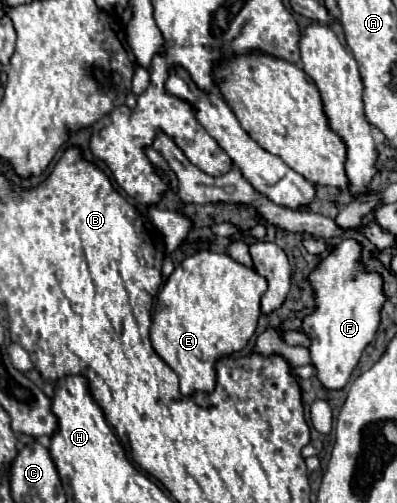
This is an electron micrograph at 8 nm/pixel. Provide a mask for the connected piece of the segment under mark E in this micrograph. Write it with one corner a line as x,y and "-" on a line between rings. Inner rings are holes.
200,249
186,257
166,279
158,293
150,339
156,353
180,377
180,393
214,391
214,365
220,357
240,351
254,335
260,317
260,297
266,291
266,279
254,267
234,261
226,253

